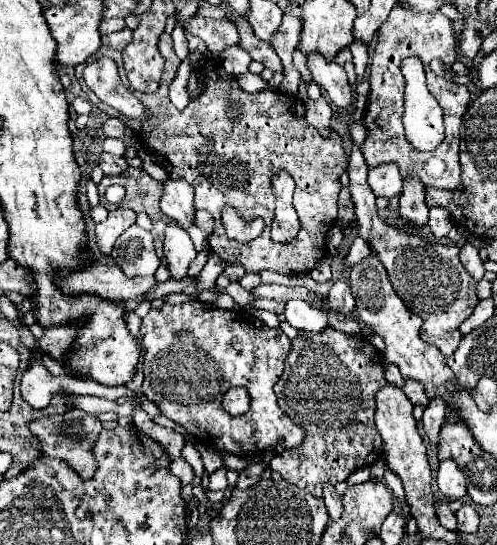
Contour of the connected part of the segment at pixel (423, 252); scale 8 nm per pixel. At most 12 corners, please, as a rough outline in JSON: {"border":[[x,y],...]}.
{"border":[[352,146],[348,176],[360,236],[396,294],[450,358],[478,304],[458,246],[388,226]]}

